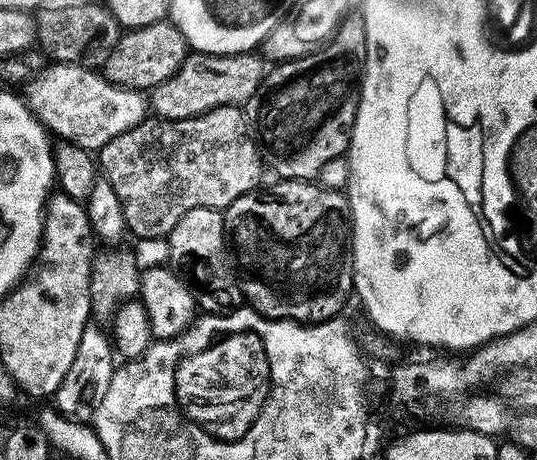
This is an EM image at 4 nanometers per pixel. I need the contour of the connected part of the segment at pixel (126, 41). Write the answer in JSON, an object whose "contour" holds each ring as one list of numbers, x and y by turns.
{"contour":[[171,20,128,28,120,35,114,52,106,56,102,73,105,78,131,90,151,92,156,86,174,76,190,52,189,45,176,23]]}

